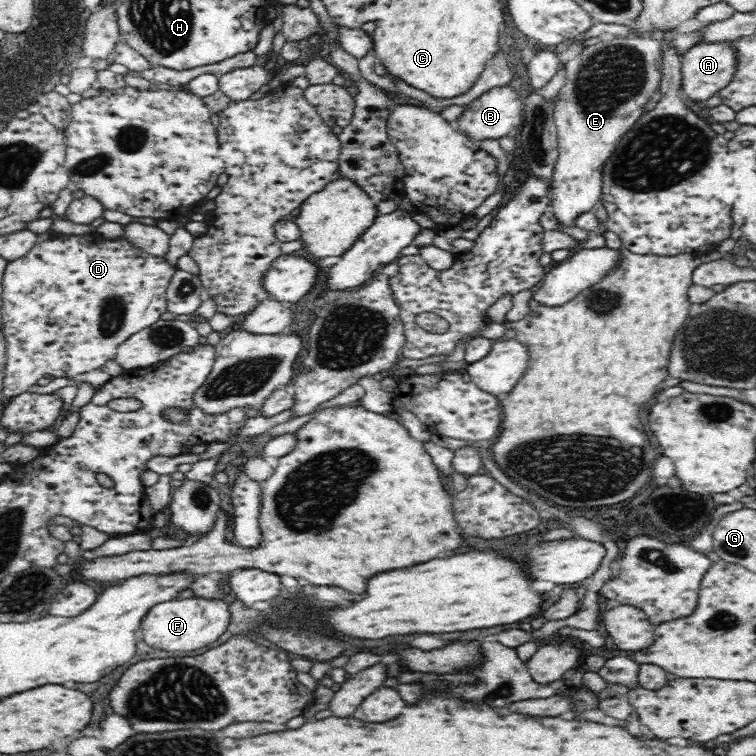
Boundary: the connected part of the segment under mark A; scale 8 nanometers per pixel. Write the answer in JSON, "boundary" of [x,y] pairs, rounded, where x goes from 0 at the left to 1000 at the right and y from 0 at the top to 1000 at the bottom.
{"boundary":[[[970,56],[951,58],[926,58],[915,61],[901,74],[902,123],[918,135],[937,132],[967,110],[974,90],[974,67]]]}

